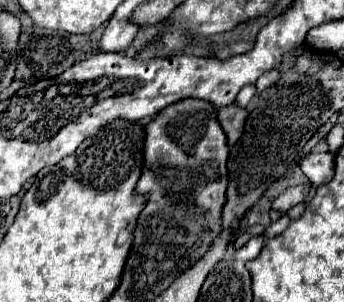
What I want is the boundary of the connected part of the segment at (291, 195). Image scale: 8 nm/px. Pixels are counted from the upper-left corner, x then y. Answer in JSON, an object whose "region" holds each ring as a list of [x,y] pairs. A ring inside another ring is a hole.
{"region":[[[292,186],[292,188],[286,188],[286,190],[284,190],[276,200],[274,200],[272,208],[280,210],[280,212],[284,214],[288,208],[292,208],[292,206],[304,202],[306,192],[308,192],[306,188],[310,188],[310,186]]]}

